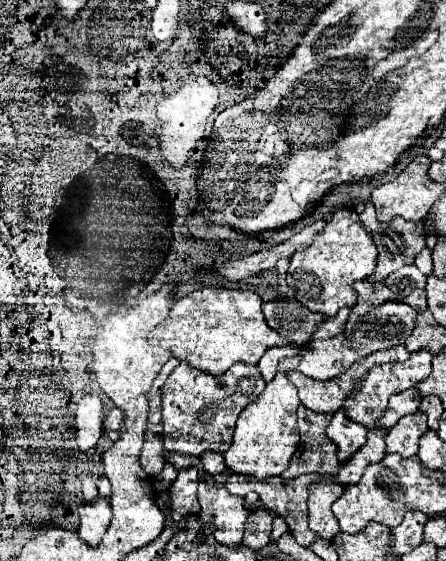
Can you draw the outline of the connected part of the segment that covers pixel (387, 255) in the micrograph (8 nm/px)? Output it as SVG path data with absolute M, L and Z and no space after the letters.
M366 202L366 206L360 210L360 220L362 220L364 228L370 230L372 238L374 238L374 244L378 246L378 264L376 264L374 274L368 278L370 282L380 282L390 272L394 272L394 270L398 270L402 266L414 264L416 254L426 248L426 234L422 230L420 222L410 222L410 220L404 220L404 218L394 218L390 224L378 222L376 214L374 214L374 206L370 202Z

